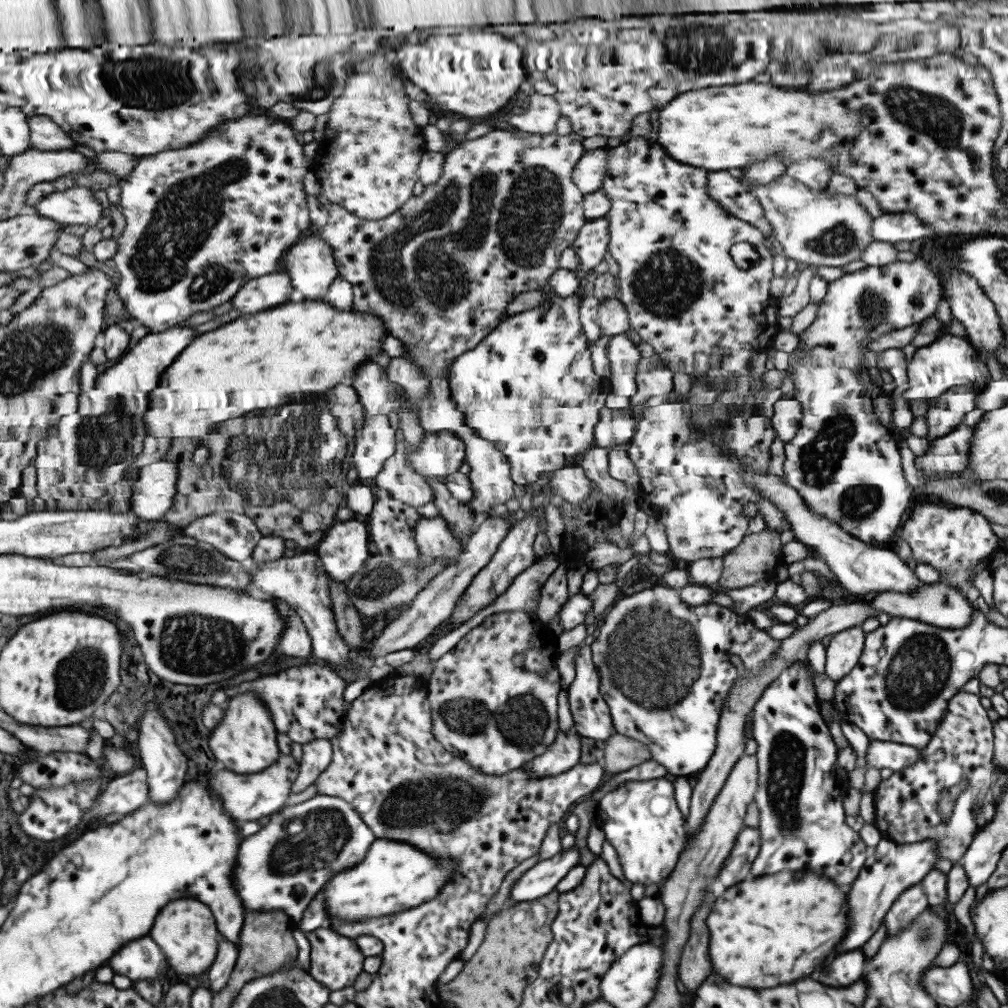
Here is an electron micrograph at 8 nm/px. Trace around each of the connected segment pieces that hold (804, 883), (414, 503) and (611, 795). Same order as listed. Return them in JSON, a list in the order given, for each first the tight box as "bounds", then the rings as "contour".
[{"bounds":[707,870,847,986],"contour":[[[781,870],[727,888],[707,916],[711,968],[735,986],[779,986],[809,976],[847,932],[846,892],[814,872]]]},{"bounds":[374,438,434,510],"contour":[[[399,438],[394,453],[383,463],[381,470],[374,476],[375,484],[389,492],[389,496],[403,505],[418,510],[431,502],[434,492],[425,478],[412,471],[404,456],[406,443]]]},{"bounds":[596,778,687,894],"contour":[[[664,778],[648,779],[645,781],[627,781],[615,787],[613,790],[610,790],[607,794],[604,794],[597,802],[596,824],[603,831],[604,840],[614,848],[623,876],[628,882],[635,884],[643,884],[644,886],[647,886],[648,884],[656,884],[656,886],[658,886],[657,894],[659,894],[659,889],[662,887],[664,880],[666,880],[674,869],[678,856],[681,855],[681,851],[683,851],[683,847],[685,847],[685,842],[687,840],[687,834],[684,831],[684,818],[676,805],[673,789],[673,784]]]}]

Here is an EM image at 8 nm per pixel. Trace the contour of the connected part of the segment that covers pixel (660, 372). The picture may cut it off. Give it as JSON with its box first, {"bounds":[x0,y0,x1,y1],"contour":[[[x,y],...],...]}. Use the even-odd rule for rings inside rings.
{"bounds":[628,366,672,410],"contour":[[[652,366],[646,372],[636,372],[636,391],[628,398],[628,406],[640,410],[651,396],[672,393],[672,373],[664,366]]]}

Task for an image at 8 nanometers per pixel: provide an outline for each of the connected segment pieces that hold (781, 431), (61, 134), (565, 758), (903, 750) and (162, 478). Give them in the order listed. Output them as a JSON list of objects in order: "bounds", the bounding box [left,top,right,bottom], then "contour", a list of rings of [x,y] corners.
[{"bounds":[770,397,802,443],"contour":[[[792,397],[777,399],[773,405],[773,415],[770,418],[776,437],[786,443],[794,437],[799,428],[802,410],[801,405]]]},{"bounds":[29,115,76,151],"contour":[[[37,115],[29,118],[31,127],[32,148],[42,151],[72,149],[76,146],[73,137],[55,124],[49,116]]]},{"bounds":[523,726,580,779],"contour":[[[575,726],[563,733],[557,730],[553,743],[545,753],[532,758],[523,768],[535,779],[557,776],[578,763],[580,753],[579,734]]]},{"bounds":[864,740,919,772],"contour":[[[870,740],[864,759],[866,766],[873,766],[879,770],[887,768],[891,772],[897,772],[901,768],[907,768],[907,765],[910,765],[918,755],[919,750],[913,746]]]},{"bounds":[132,459,180,521],"contour":[[[163,459],[140,469],[138,481],[133,483],[132,511],[143,520],[159,521],[171,510],[178,491],[180,468],[177,463]]]}]

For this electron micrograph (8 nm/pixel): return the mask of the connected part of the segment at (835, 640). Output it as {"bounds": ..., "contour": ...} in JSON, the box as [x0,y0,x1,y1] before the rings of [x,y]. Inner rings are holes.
{"bounds":[824,625,865,680],"contour":[[[860,625],[830,635],[824,640],[824,673],[831,680],[839,680],[855,667],[863,648],[865,633]]]}

